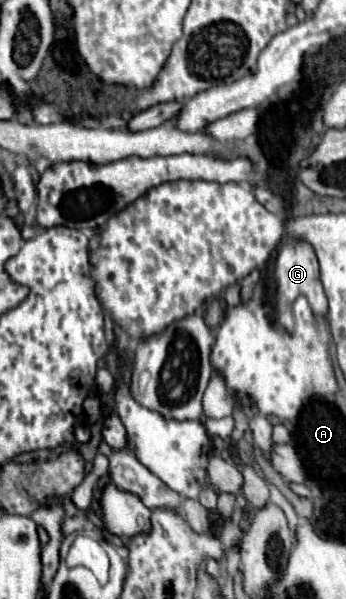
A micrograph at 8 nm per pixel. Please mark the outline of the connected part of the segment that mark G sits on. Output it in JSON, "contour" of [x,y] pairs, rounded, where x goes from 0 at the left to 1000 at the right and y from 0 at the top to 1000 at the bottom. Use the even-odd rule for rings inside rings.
{"contour":[[[835,402],[812,412],[801,432],[795,432],[795,469],[801,469],[801,536],[824,553],[847,553],[847,526],[841,526],[841,506],[858,496],[887,496],[905,526],[916,536],[945,529],[945,496],[934,489],[934,476],[922,466],[922,439],[905,422],[905,412],[870,402]]]}

